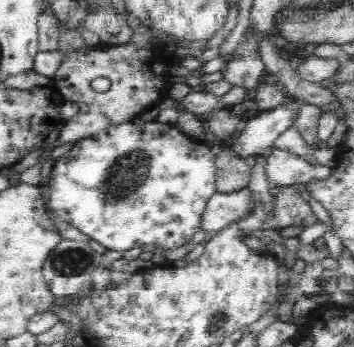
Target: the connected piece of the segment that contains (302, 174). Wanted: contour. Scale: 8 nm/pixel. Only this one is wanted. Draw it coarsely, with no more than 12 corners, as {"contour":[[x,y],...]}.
{"contour":[[275,148],[264,176],[275,185],[325,181],[336,163],[311,166]]}

